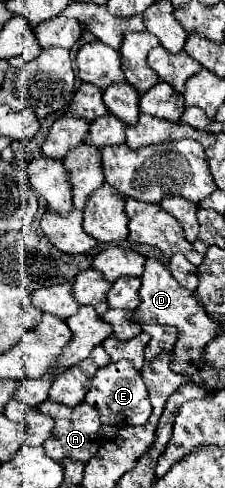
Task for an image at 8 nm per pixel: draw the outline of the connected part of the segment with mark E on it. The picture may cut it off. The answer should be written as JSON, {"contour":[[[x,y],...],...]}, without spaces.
{"contour":[[[130,361],[108,363],[108,367],[98,369],[94,379],[92,379],[92,387],[86,393],[84,401],[100,411],[102,423],[114,423],[118,427],[142,425],[142,423],[148,421],[148,417],[152,413],[152,405],[150,405],[150,399],[148,399],[146,385],[144,385],[140,373],[134,369],[134,365]]]}

